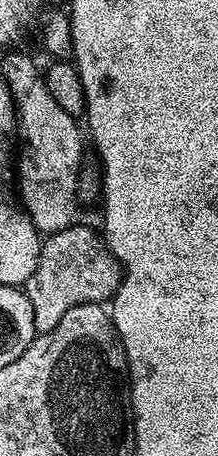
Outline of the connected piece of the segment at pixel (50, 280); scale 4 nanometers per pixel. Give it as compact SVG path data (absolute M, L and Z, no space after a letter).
M78 222L72 224L67 230L52 233L42 243L39 266L35 266L35 274L31 274L31 278L23 285L25 297L31 302L31 310L35 314L35 326L38 333L55 330L55 326L59 326L59 318L63 318L63 314L67 314L67 310L71 310L71 306L104 305L106 302L112 301L113 295L117 292L123 279L123 265L109 253L98 229L93 228L88 228L84 222Z

